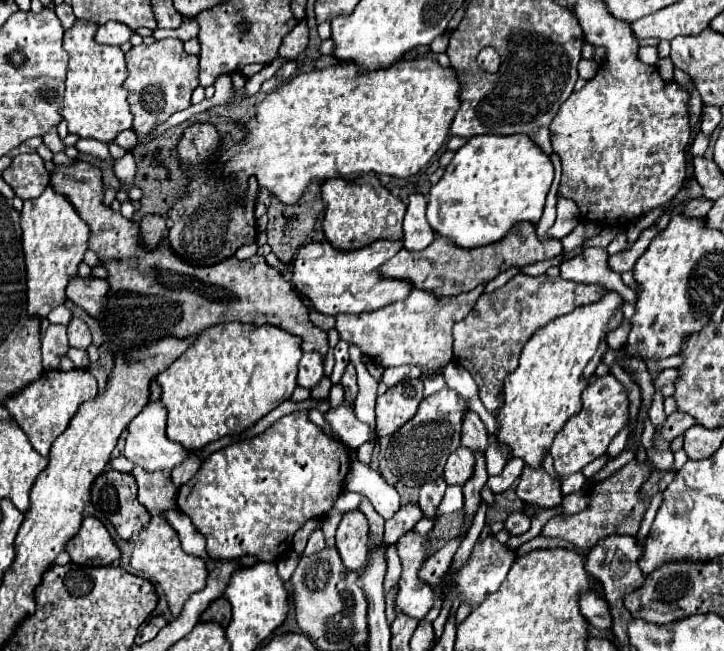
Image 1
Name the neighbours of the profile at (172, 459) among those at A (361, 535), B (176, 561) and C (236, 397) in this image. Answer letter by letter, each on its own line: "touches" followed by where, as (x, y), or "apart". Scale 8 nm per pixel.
A: apart
B: apart
C: touches (166, 429)

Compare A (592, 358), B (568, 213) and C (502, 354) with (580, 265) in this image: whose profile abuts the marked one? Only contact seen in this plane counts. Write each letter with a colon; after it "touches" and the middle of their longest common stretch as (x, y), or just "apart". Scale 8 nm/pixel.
A: touches (617, 292)
B: apart
C: touches (584, 282)

